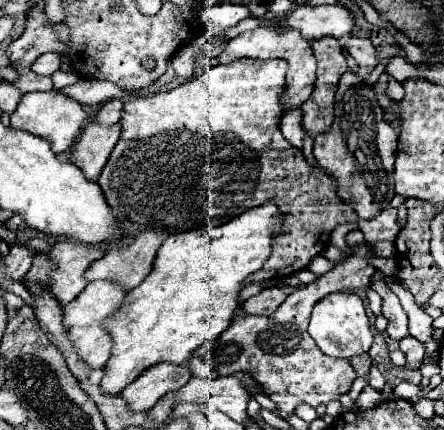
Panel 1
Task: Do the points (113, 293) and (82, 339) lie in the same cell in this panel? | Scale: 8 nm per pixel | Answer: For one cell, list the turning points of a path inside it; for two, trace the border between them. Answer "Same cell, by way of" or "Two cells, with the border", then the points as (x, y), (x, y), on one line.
Same cell, by way of (96, 317)

